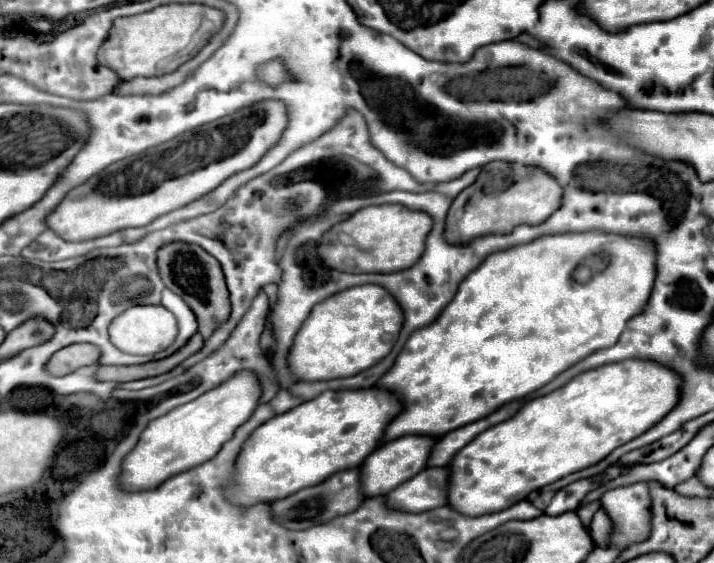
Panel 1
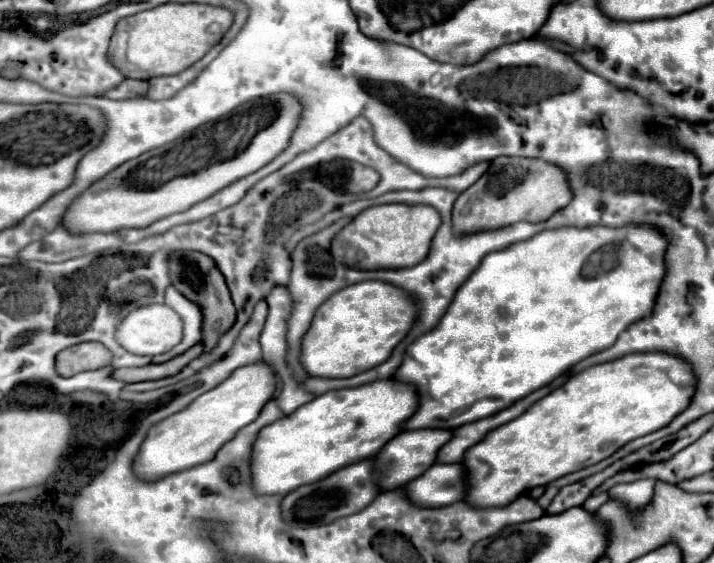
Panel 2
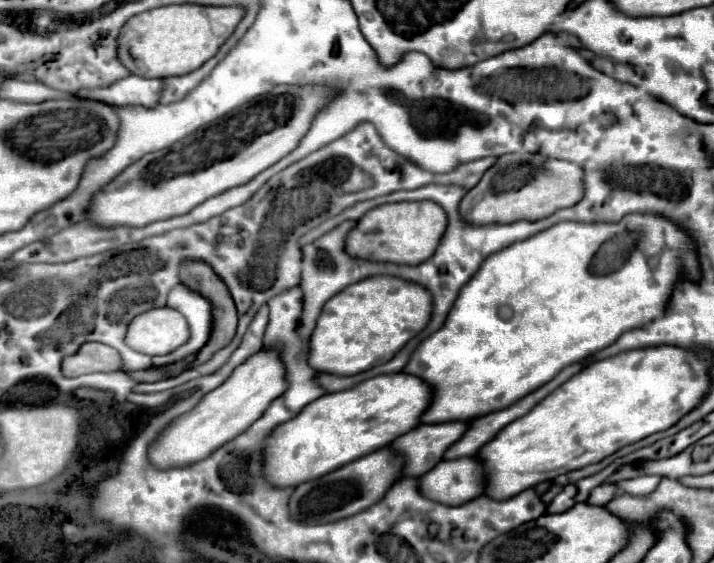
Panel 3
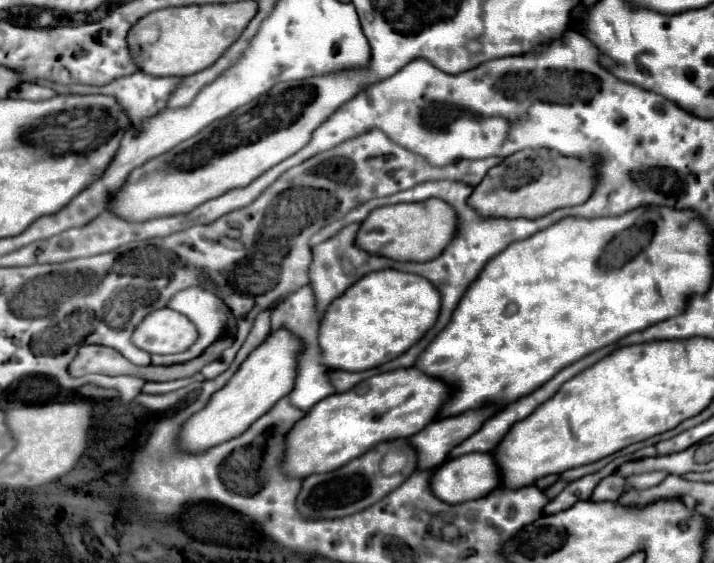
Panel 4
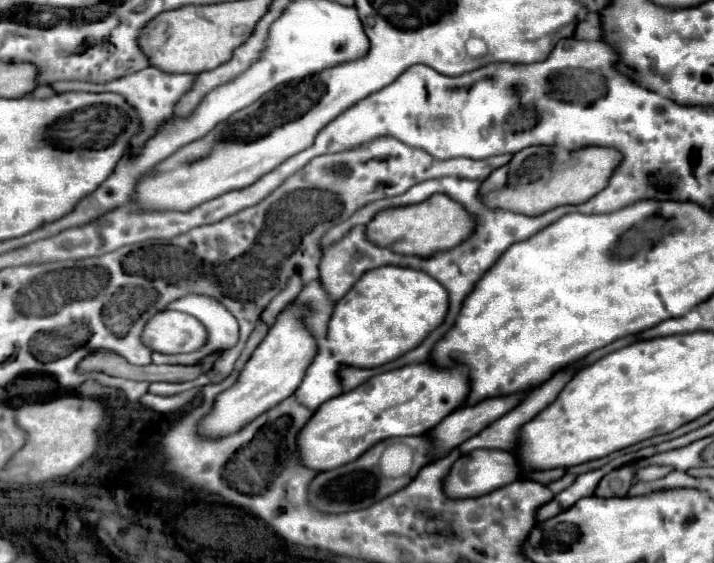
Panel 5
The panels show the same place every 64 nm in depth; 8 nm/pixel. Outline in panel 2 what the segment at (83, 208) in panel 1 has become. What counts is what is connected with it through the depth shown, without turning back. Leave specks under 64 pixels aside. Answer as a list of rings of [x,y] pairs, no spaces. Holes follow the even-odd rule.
[[[280,92],[252,100],[250,104],[240,106],[228,116],[204,124],[202,128],[190,134],[184,134],[172,144],[160,146],[134,160],[124,162],[122,166],[112,170],[110,176],[104,176],[102,180],[92,184],[80,198],[76,198],[76,202],[72,202],[72,206],[64,214],[62,226],[76,228],[76,232],[116,232],[120,228],[146,228],[148,224],[160,218],[172,216],[176,212],[186,212],[194,204],[216,194],[218,190],[230,186],[232,182],[248,174],[254,174],[256,170],[272,162],[280,152],[288,148],[300,118],[302,118],[302,102],[294,94]]]

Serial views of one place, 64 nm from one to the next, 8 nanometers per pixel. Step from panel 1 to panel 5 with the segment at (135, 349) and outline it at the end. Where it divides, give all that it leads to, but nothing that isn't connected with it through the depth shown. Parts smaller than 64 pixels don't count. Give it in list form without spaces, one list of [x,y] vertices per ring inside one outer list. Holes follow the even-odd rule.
[[[162,310],[146,324],[142,340],[154,352],[184,354],[200,350],[208,340],[208,332],[190,314]]]

